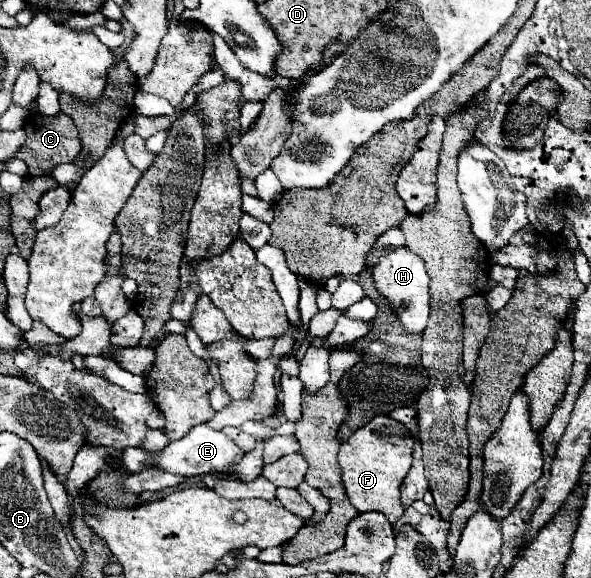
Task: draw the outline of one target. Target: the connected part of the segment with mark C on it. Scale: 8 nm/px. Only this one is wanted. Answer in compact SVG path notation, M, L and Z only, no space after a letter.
M62 112L56 114L56 116L42 116L42 114L28 116L24 130L26 130L28 138L20 146L16 156L28 164L28 174L30 176L42 176L42 174L50 172L54 166L74 160L82 150L82 142L78 140L78 132L72 124L72 118L68 118Z

